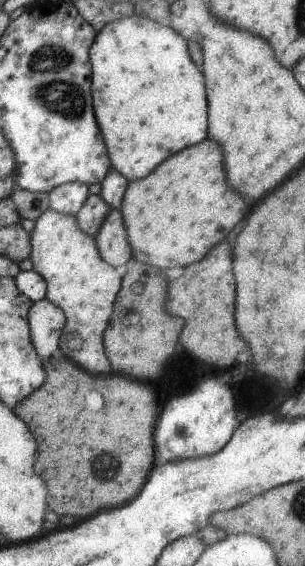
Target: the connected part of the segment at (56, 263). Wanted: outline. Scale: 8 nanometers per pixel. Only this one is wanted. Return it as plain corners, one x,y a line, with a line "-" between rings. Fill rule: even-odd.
48,208
35,221
35,227
31,232
31,256
29,259
33,263
33,269
46,280
46,298
52,303
58,304
66,316
67,322
59,341
64,357
73,359
80,369
94,376
114,373
105,352
103,333
110,321
122,278
116,272
115,267
102,259
95,238
79,229
75,215
66,215
-
70,337
74,337
76,343
83,346
80,349
70,349
68,347

